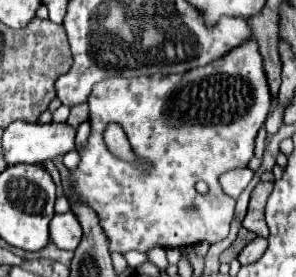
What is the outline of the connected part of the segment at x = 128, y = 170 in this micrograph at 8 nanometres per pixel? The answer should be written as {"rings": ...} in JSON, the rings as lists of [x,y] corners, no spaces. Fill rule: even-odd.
{"rings":[[[253,38],[243,42],[243,46],[235,46],[235,50],[229,50],[223,58],[217,58],[215,62],[203,68],[189,70],[185,74],[109,78],[95,84],[89,94],[91,136],[87,146],[79,150],[81,164],[77,170],[71,172],[71,184],[79,198],[99,214],[101,226],[109,238],[111,252],[147,252],[153,246],[185,248],[199,244],[203,240],[209,244],[223,240],[229,234],[229,224],[235,214],[235,198],[223,192],[217,178],[227,170],[249,164],[249,160],[253,158],[255,136],[259,128],[265,124],[271,108],[273,98],[267,86],[267,76],[263,74],[263,58]],[[109,122],[117,122],[123,126],[135,154],[143,162],[151,164],[151,170],[141,170],[127,162],[121,162],[107,150],[103,142],[103,130]],[[199,180],[207,182],[207,194],[199,194],[195,190],[195,182]],[[191,204],[195,204],[193,212],[189,210]]]}

